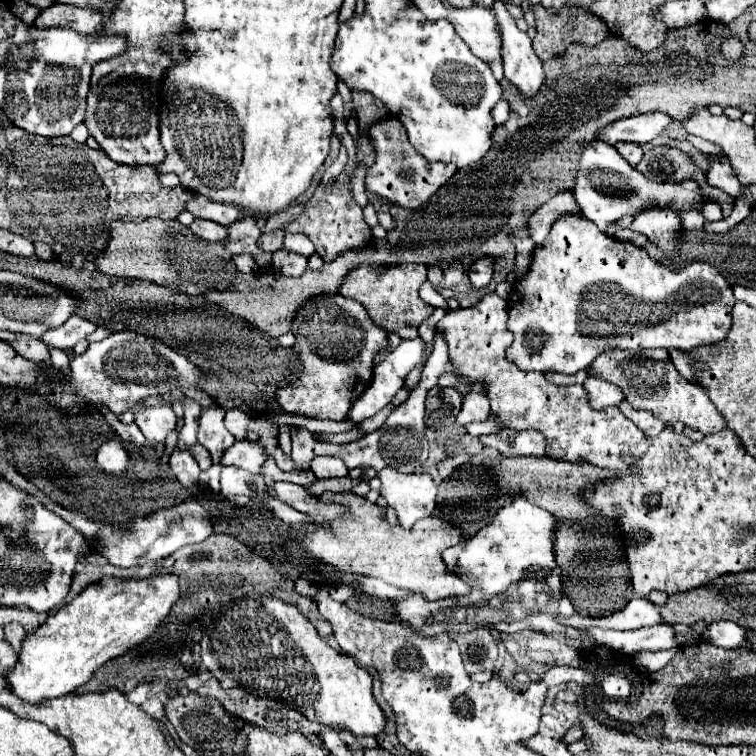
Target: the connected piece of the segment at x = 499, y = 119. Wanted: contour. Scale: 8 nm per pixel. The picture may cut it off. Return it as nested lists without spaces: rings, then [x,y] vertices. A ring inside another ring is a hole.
[[[500,100],[493,108],[492,115],[496,125],[503,124],[509,118],[510,107],[507,101]]]

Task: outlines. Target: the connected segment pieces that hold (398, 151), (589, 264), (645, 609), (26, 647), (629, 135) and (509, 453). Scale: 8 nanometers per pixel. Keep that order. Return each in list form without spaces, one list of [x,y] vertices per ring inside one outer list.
[[[395,117],[381,119],[375,123],[369,131],[371,141],[377,149],[377,161],[375,165],[367,171],[365,177],[365,187],[367,191],[387,199],[389,203],[401,205],[405,209],[417,209],[421,203],[425,203],[439,187],[443,187],[457,171],[455,165],[451,163],[431,163],[423,155],[419,155],[413,145],[407,139],[407,131],[403,129],[401,121]]]
[[[561,217],[553,227],[549,237],[535,247],[533,251],[533,261],[529,271],[525,273],[525,277],[521,281],[517,281],[511,287],[509,293],[509,331],[513,333],[513,343],[507,347],[507,359],[511,363],[515,363],[521,371],[557,371],[557,373],[565,373],[565,375],[573,375],[581,369],[587,369],[591,365],[591,361],[609,351],[609,349],[633,349],[633,351],[641,351],[641,349],[679,349],[679,351],[691,351],[703,345],[717,345],[721,341],[725,341],[729,329],[731,329],[731,309],[735,305],[735,297],[731,287],[725,283],[725,279],[717,273],[717,269],[713,269],[709,263],[701,263],[701,261],[691,261],[687,265],[683,265],[681,269],[673,269],[669,265],[661,265],[657,261],[653,261],[643,247],[635,247],[631,243],[621,243],[611,239],[609,235],[601,233],[595,223],[591,223],[589,219],[583,217]]]
[[[635,597],[631,599],[621,611],[607,615],[607,617],[583,617],[575,615],[571,619],[561,619],[565,625],[573,625],[579,629],[587,627],[599,627],[599,629],[617,629],[617,631],[627,631],[627,629],[639,629],[666,623],[661,617],[659,606],[656,606],[646,598]]]
[[[173,573],[151,575],[141,581],[103,577],[91,583],[71,603],[49,615],[37,631],[27,633],[17,665],[7,673],[7,685],[19,699],[31,705],[73,693],[109,659],[125,655],[153,635],[155,627],[179,601],[179,593],[179,579]]]
[[[665,113],[635,115],[635,117],[627,117],[625,121],[615,121],[615,125],[609,125],[607,129],[601,129],[599,137],[609,145],[615,145],[619,141],[649,143],[653,141],[653,137],[665,131],[669,123],[673,123],[673,119],[667,117]]]
[[[501,429],[479,437],[483,445],[497,449],[503,457],[543,457],[547,455],[547,439],[539,431]]]

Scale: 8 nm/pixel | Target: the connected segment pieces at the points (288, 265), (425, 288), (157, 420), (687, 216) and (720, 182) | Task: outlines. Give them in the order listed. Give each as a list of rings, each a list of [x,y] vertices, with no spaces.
[[[279,249],[273,253],[273,267],[277,271],[281,271],[283,275],[291,275],[291,277],[297,277],[305,271],[307,267],[307,257],[295,253],[295,251],[289,251],[289,249]]]
[[[429,281],[427,283],[423,283],[421,285],[421,289],[419,289],[419,295],[421,295],[421,299],[425,301],[425,303],[429,303],[429,305],[433,305],[433,307],[441,307],[441,309],[445,309],[445,311],[449,311],[449,307],[447,307],[447,301],[429,285]]]
[[[169,405],[147,407],[137,411],[135,423],[143,431],[143,435],[153,443],[165,443],[167,435],[177,429],[177,417]]]
[[[697,209],[683,211],[683,213],[679,213],[679,217],[687,231],[703,231],[706,220]]]
[[[711,157],[711,165],[707,171],[709,171],[707,181],[711,187],[717,187],[717,189],[729,193],[731,197],[739,197],[739,193],[743,191],[743,185],[739,183],[737,175],[733,173],[727,157]]]

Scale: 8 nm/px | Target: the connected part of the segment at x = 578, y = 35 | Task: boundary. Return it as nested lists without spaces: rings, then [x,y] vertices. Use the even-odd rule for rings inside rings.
[[[537,5],[535,7],[535,23],[537,23],[537,37],[533,39],[533,47],[537,49],[535,53],[539,55],[541,61],[563,57],[571,43],[583,43],[583,45],[595,47],[609,37],[607,25],[593,13],[587,13],[581,9],[561,9],[559,15],[551,15],[541,5]]]

